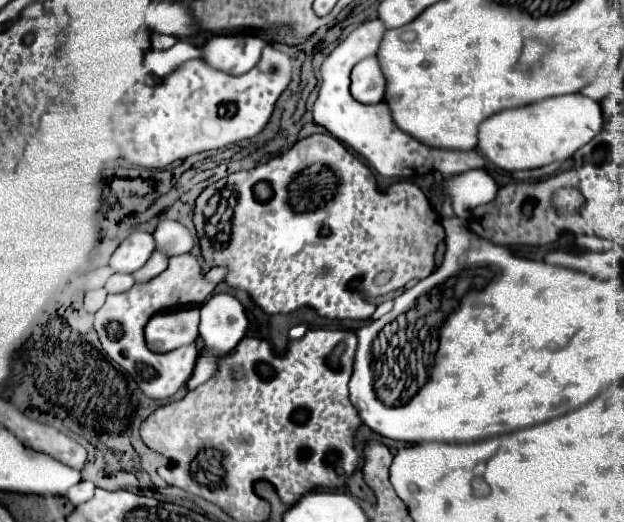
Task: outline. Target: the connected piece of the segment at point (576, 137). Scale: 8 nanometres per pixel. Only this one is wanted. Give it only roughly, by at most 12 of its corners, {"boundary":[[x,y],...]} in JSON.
{"boundary":[[568,94],[490,116],[478,148],[502,170],[572,158],[602,130]]}

